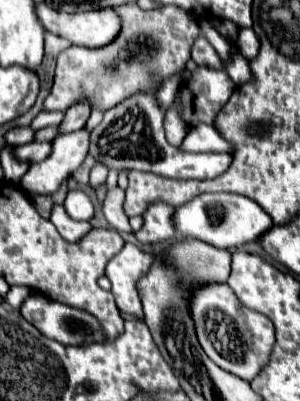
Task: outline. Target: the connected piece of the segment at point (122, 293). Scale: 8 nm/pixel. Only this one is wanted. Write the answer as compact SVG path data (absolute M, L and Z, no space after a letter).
M124 244L120 254L116 254L106 266L106 278L112 284L112 294L116 298L116 306L124 314L134 314L140 320L140 298L136 290L136 280L144 276L154 264L156 256L138 250L134 244Z

